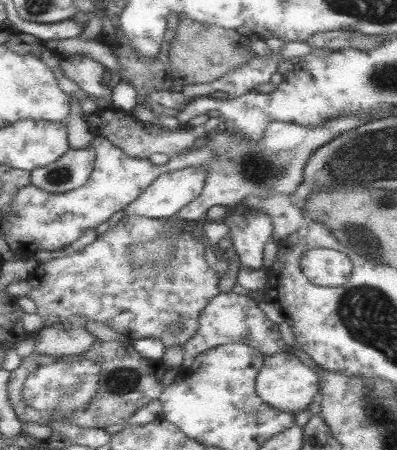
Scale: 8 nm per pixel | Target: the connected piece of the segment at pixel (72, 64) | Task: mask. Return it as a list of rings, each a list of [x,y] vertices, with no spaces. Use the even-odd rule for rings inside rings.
[[[75,54],[71,55],[59,55],[60,59],[60,68],[63,72],[63,77],[65,79],[71,79],[71,81],[75,82],[75,86],[79,88],[79,90],[97,100],[110,100],[110,89],[105,89],[102,87],[102,78],[107,74],[107,71],[98,63],[90,60],[85,60],[83,55]]]

